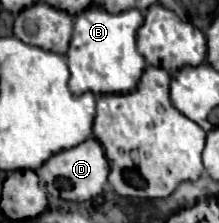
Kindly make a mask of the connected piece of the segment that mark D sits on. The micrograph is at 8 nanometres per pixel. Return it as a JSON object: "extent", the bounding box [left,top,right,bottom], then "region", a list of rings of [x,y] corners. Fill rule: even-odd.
{"extent":[38,138,110,202],"region":[[[92,138],[86,140],[84,144],[78,144],[76,148],[70,148],[68,152],[58,152],[56,156],[52,156],[52,160],[48,160],[48,164],[38,168],[38,176],[50,188],[50,192],[58,192],[60,198],[76,200],[76,202],[84,202],[98,196],[106,184],[108,172],[110,166],[106,162],[104,150]]]}

